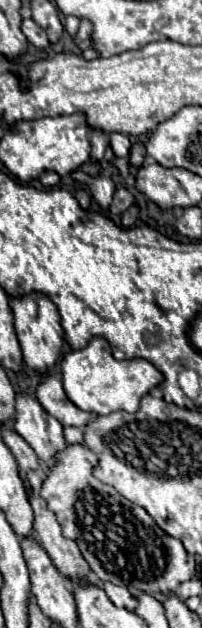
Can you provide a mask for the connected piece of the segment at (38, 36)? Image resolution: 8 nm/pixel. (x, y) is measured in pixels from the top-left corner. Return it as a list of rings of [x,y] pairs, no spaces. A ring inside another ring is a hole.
[[[30,18],[22,22],[22,32],[30,40],[30,44],[34,44],[36,48],[46,48],[50,44],[46,32],[34,20],[30,20]]]

